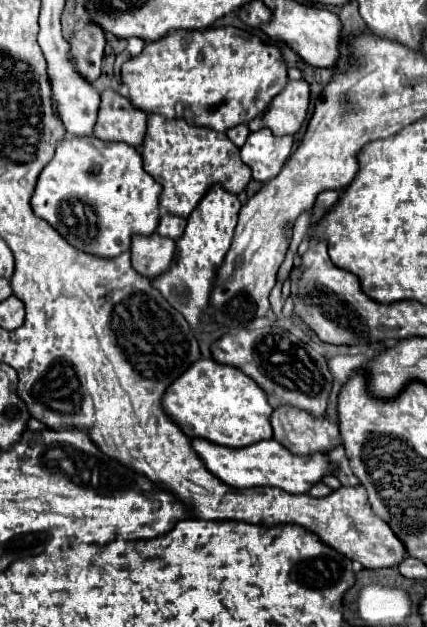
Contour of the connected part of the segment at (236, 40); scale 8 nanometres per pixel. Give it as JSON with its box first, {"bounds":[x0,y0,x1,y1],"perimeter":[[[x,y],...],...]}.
{"bounds":[121,26,287,132],"perimeter":[[[223,26],[223,28],[209,28],[209,30],[169,30],[163,38],[159,38],[157,42],[149,42],[145,44],[143,52],[131,60],[127,60],[121,68],[121,82],[129,88],[129,100],[135,108],[147,112],[147,114],[161,114],[165,118],[183,118],[189,124],[197,124],[197,126],[207,126],[213,128],[215,132],[227,132],[229,128],[237,126],[237,124],[247,124],[249,120],[257,118],[259,114],[265,112],[265,108],[269,106],[269,102],[287,86],[287,66],[281,54],[281,48],[277,44],[265,44],[261,42],[261,38],[257,40],[257,36],[233,28],[233,26]]]}

